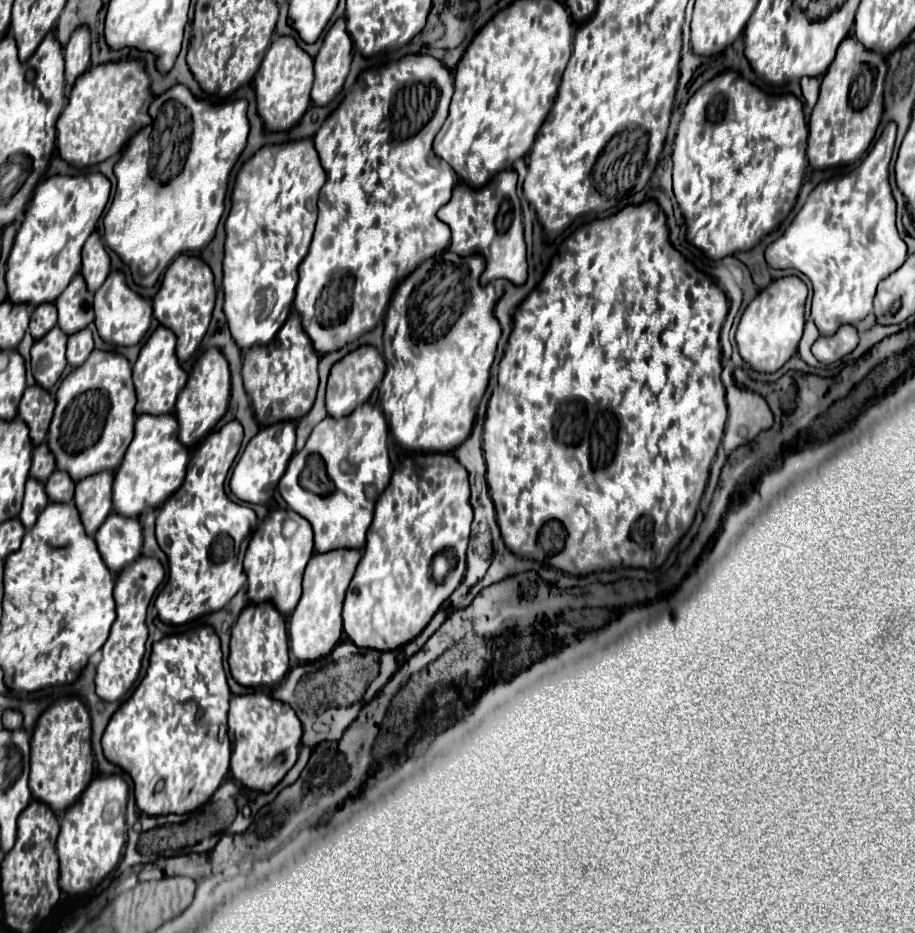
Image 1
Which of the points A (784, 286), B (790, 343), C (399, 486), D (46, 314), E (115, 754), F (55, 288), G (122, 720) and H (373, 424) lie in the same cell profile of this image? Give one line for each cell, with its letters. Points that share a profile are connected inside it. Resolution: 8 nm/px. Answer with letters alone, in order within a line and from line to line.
A B
C
D
E G
F
H

